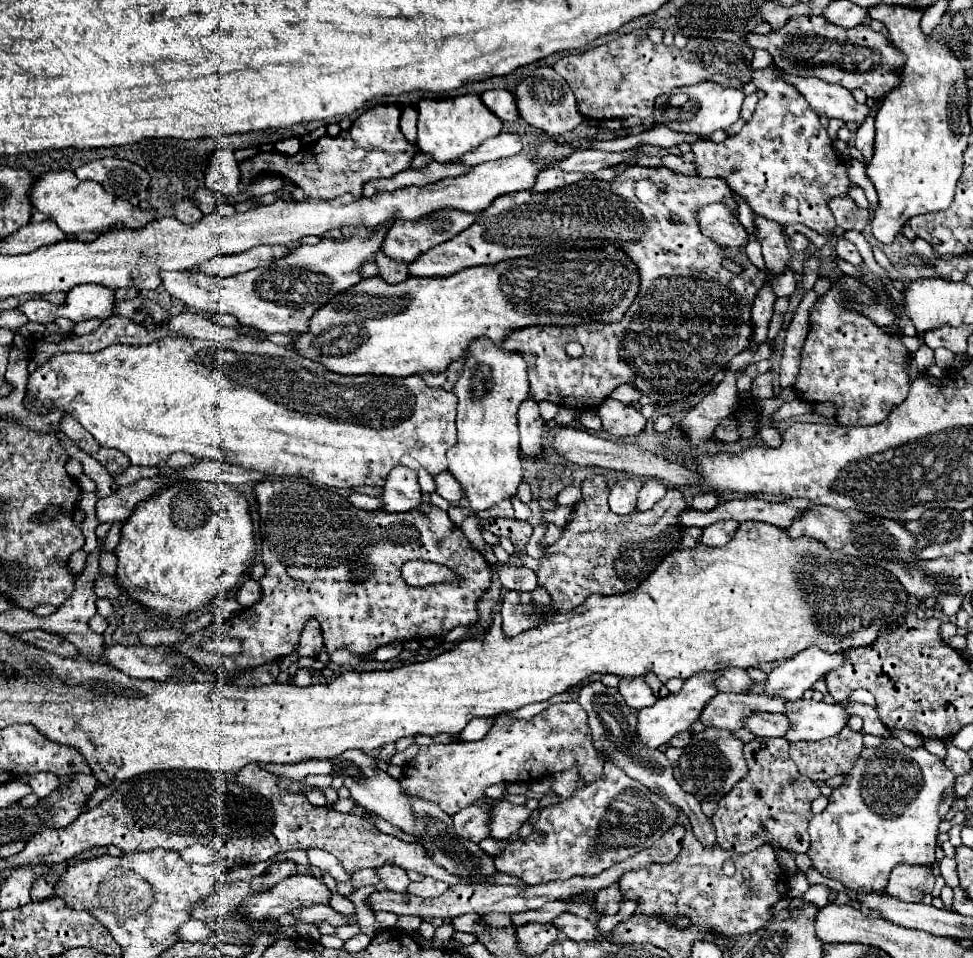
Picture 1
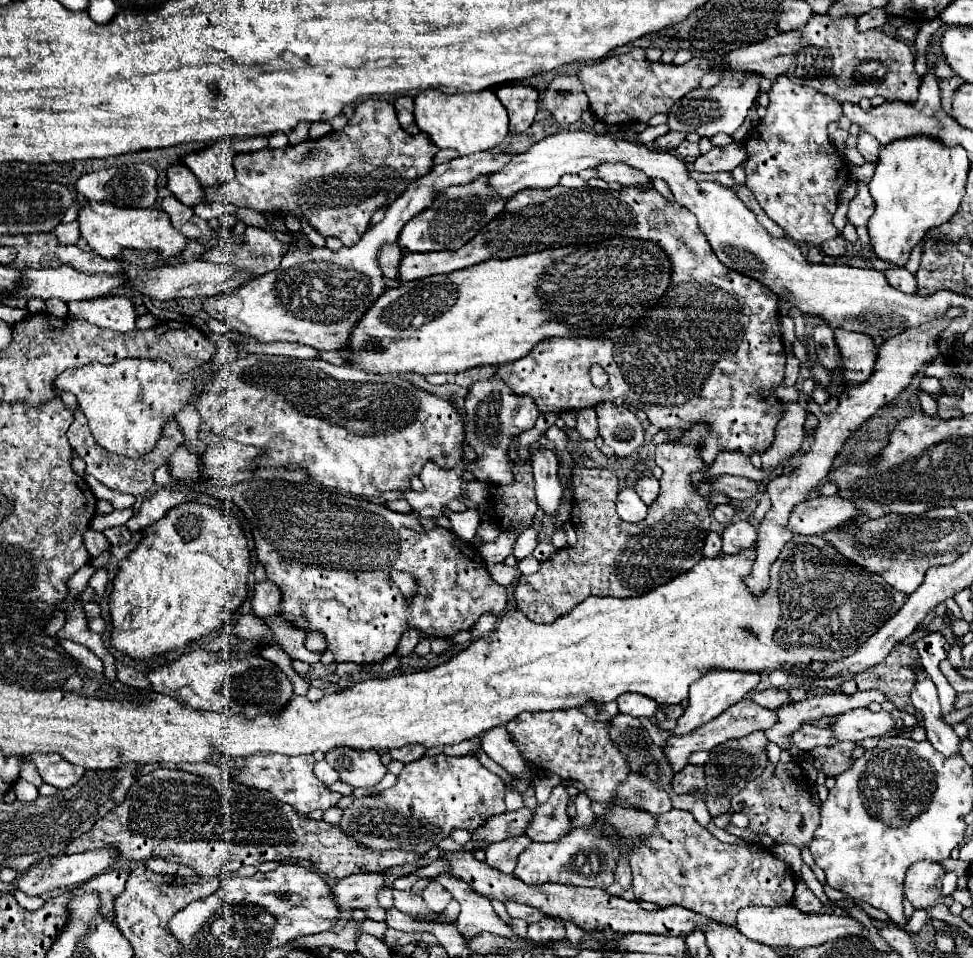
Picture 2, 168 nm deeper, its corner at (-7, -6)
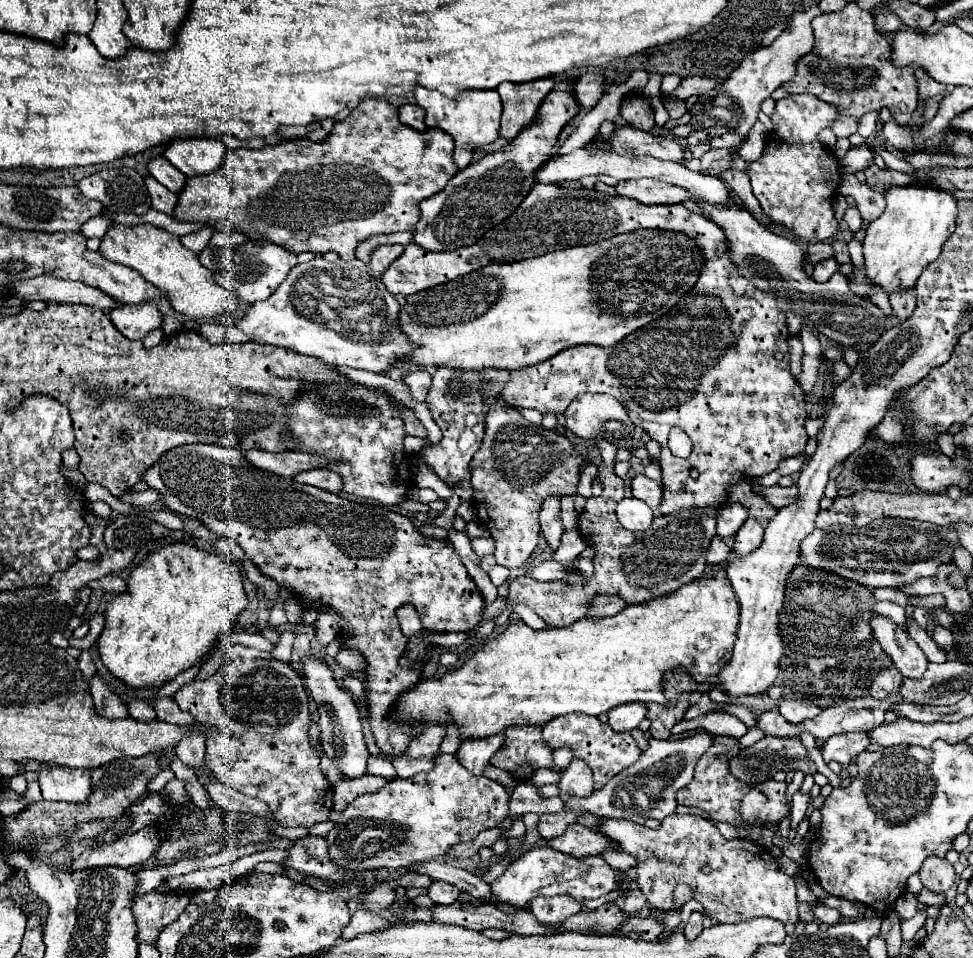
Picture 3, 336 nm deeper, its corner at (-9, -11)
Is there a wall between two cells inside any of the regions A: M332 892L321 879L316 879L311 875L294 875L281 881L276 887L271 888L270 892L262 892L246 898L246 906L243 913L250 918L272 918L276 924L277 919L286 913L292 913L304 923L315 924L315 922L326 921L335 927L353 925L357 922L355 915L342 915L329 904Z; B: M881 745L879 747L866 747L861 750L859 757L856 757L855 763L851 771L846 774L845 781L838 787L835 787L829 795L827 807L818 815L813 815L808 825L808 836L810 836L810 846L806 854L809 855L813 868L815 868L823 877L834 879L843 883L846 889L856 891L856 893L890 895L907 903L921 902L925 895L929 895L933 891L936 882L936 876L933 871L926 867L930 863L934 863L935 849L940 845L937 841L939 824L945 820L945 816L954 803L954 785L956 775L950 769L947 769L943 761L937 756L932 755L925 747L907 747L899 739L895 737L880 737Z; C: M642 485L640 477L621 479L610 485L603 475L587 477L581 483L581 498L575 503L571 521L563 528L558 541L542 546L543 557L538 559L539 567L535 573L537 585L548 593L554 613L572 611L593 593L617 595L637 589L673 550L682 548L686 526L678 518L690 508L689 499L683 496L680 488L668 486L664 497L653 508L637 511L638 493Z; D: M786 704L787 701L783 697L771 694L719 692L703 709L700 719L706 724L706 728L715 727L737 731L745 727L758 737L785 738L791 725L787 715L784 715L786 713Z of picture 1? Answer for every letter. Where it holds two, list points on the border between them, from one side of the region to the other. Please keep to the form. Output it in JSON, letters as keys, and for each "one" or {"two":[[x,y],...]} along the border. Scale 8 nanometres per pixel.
{"A":{"two":[[327,905],[313,903],[308,907],[295,908],[291,912]]},"B":{"two":[[925,866],[922,863],[901,862],[897,864],[888,875],[885,887],[888,893]]},"C":{"two":[[610,485],[607,496],[608,506],[614,512],[621,515],[635,510]]},"D":{"two":[[783,714],[757,712],[744,722],[745,726]]}}

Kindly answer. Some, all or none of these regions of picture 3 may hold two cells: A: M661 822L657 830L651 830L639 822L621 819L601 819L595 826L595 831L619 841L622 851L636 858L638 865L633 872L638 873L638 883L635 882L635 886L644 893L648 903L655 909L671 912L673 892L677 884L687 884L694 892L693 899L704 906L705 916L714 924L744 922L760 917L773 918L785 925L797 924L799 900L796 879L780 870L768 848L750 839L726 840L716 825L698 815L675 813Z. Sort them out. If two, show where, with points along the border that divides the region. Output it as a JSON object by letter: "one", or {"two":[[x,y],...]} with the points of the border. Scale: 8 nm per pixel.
{"A":"one"}

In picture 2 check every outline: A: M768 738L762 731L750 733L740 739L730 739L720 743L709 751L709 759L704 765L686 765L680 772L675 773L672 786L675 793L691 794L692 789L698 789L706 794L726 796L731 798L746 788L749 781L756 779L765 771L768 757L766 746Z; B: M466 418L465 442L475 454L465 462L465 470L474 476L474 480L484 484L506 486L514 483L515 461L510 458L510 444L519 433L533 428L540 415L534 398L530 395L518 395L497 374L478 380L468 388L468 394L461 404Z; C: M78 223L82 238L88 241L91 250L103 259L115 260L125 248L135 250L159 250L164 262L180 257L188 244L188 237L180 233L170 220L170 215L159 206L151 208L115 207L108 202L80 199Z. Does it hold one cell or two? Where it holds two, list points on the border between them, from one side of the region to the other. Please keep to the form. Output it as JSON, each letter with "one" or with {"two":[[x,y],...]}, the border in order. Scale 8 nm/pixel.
{"A":{"two":[[703,765],[704,779],[706,792]]},"B":"one","C":"one"}

